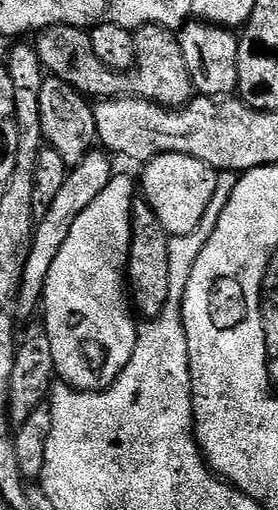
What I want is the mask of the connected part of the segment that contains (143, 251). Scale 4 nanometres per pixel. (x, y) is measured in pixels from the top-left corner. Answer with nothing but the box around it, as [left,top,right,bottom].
[127,200,171,319]

